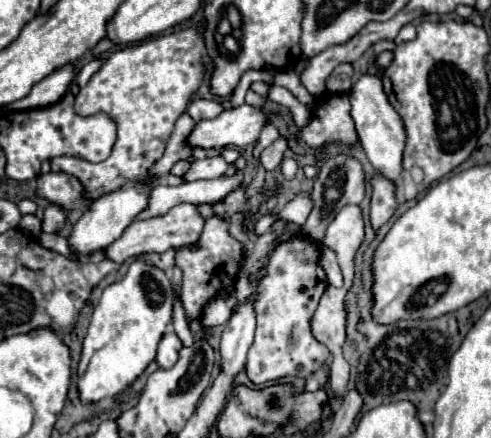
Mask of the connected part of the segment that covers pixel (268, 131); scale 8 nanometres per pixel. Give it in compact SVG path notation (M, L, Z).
M264 125L264 127L262 127L262 133L260 133L260 139L258 139L256 147L254 147L254 157L258 159L260 149L264 149L264 147L272 145L278 137L280 137L280 133L278 133L278 129L276 129L274 125Z

